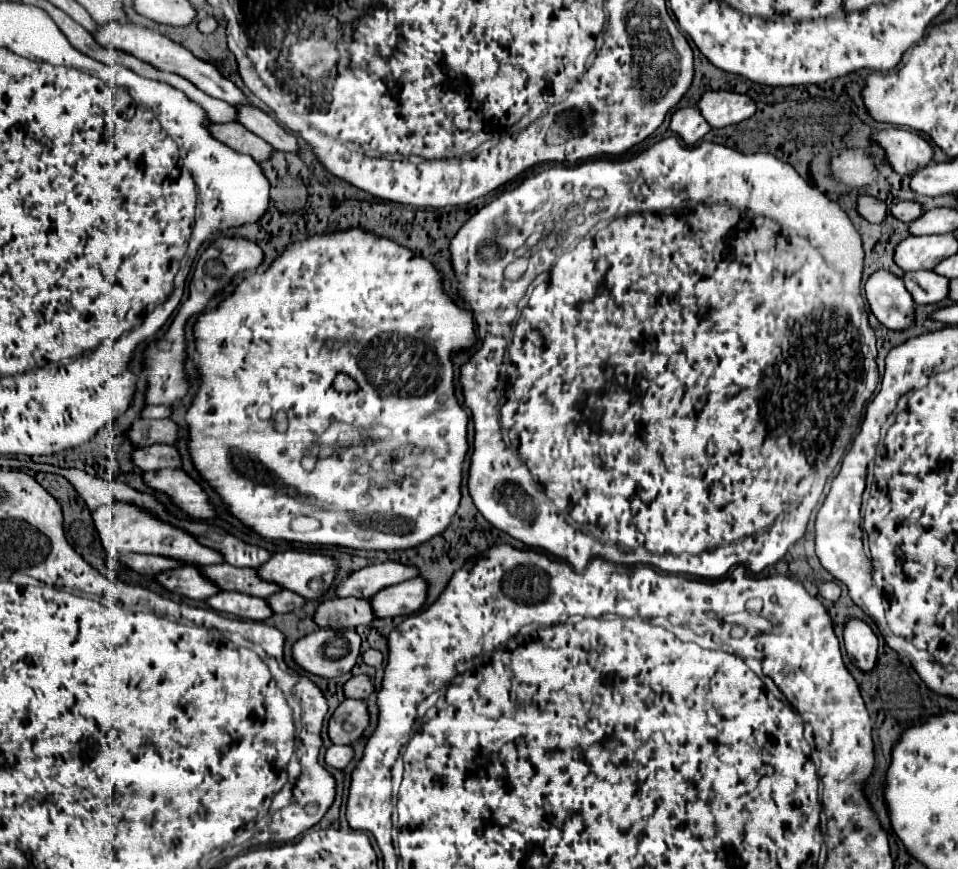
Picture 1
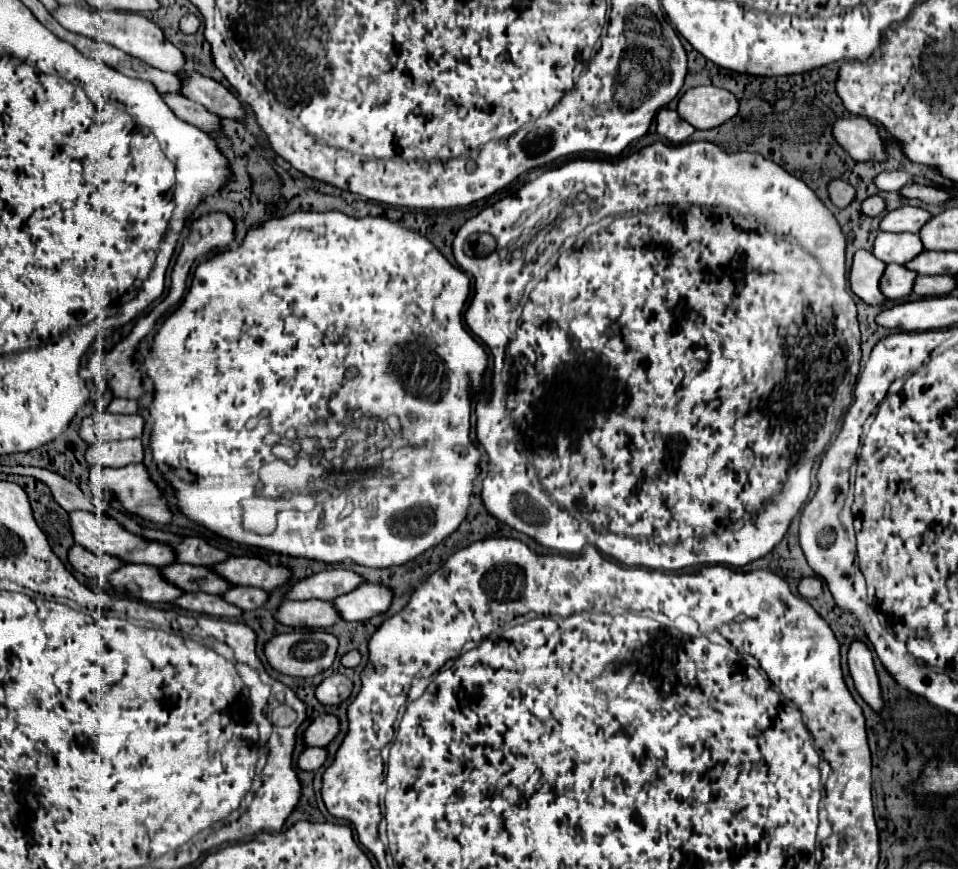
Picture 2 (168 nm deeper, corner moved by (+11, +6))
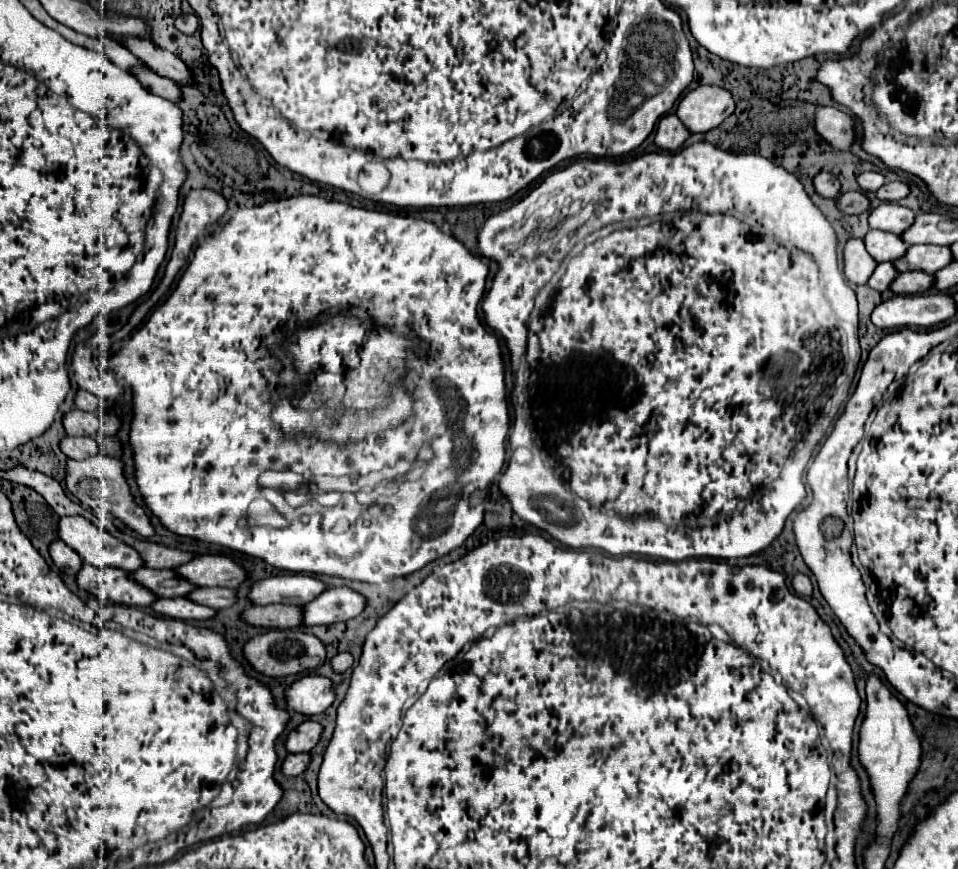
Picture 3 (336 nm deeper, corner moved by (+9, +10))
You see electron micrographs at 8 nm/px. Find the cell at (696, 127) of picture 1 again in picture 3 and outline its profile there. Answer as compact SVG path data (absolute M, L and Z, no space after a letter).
M664 114L658 122L654 142L664 150L674 152L684 144L688 136L690 136L690 130L682 124L682 120L676 114Z

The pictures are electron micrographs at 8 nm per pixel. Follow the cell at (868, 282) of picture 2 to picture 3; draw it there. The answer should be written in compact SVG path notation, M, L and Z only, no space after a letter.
M852 238L844 246L844 276L848 282L856 286L864 286L878 262L866 252L866 246L862 240Z

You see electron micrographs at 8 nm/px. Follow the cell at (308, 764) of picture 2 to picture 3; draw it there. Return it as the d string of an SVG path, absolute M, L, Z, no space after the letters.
M308 752L288 754L286 760L284 760L284 764L282 764L282 772L284 772L286 776L298 776L298 774L302 774L302 772L308 768L310 760L312 760L312 758L310 758Z

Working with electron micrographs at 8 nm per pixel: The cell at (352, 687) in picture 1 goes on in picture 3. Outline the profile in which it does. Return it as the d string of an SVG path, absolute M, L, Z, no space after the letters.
M308 674L296 680L290 690L286 690L288 706L306 716L322 714L328 706L332 706L336 694L332 688L332 680L318 674Z

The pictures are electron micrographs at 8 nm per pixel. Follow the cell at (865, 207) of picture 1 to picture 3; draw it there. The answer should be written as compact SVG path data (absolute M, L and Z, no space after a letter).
M820 172L814 178L814 188L824 198L838 198L840 194L840 180L830 172Z

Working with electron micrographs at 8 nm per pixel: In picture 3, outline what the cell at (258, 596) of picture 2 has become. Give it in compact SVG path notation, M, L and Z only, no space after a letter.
M198 588L198 590L190 592L188 598L198 602L198 604L216 608L216 610L230 608L232 604L238 602L238 596L236 596L234 588Z

